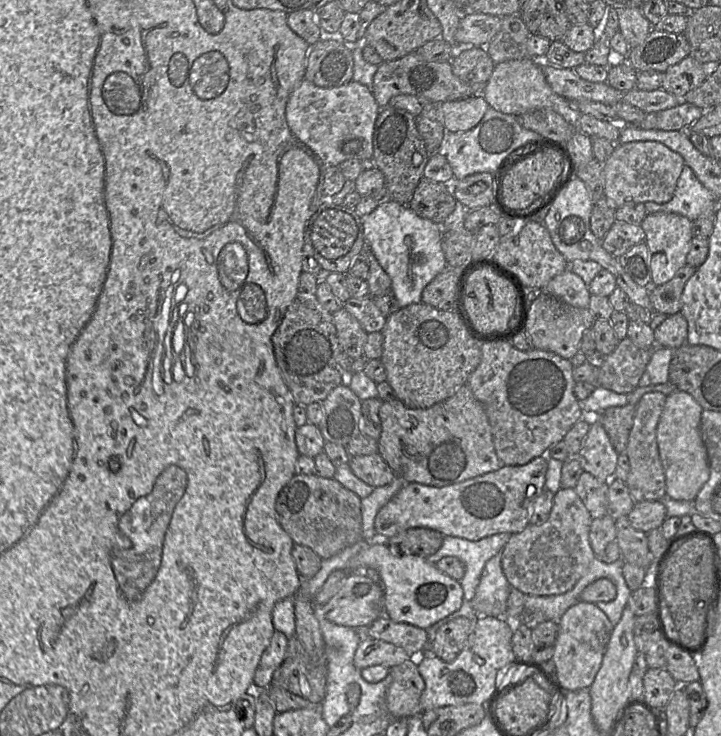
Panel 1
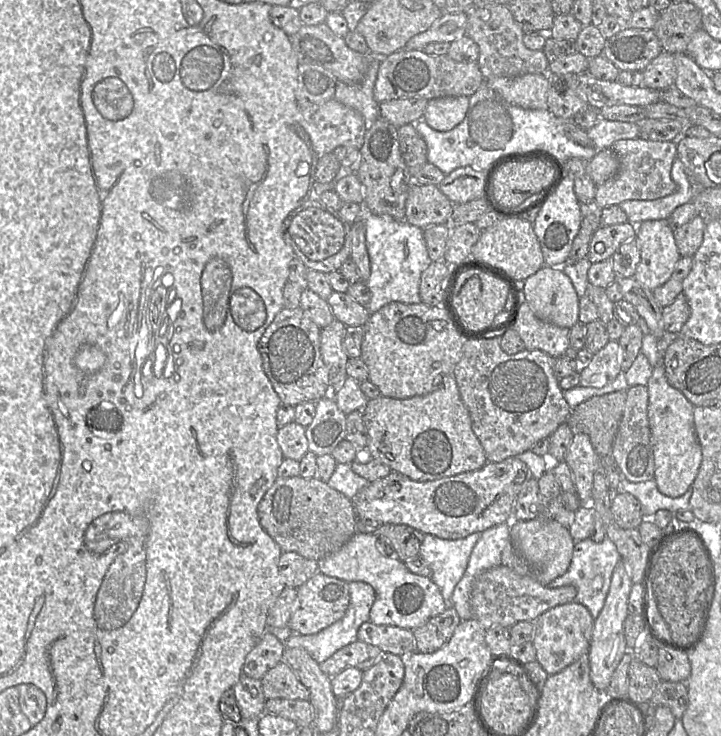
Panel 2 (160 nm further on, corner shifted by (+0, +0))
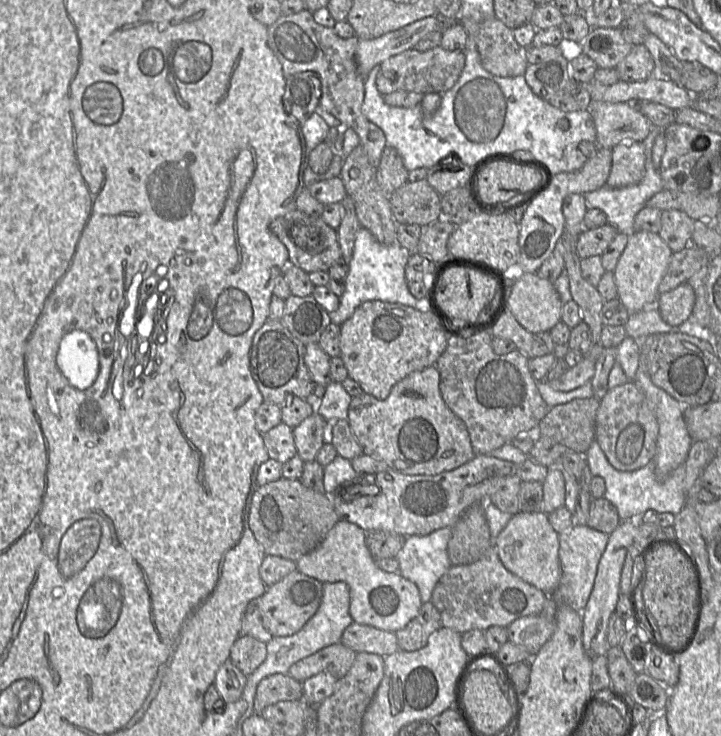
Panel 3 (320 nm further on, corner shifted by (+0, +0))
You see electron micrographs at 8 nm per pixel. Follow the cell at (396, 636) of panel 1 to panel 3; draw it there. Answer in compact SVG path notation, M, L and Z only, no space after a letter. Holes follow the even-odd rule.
M353 622L342 633L341 644L355 652L387 656L399 650L394 632Z

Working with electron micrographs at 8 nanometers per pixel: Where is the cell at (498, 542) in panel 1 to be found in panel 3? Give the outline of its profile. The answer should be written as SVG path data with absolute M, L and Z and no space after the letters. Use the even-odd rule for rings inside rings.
M449 527L435 530L427 535L408 536L401 550L394 557L399 563L398 573L417 586L422 602L430 601L438 580L452 566L447 553L450 537Z

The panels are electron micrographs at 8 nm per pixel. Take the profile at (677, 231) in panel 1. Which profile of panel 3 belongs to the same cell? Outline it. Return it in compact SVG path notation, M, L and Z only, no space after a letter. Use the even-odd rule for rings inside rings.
M634 231L629 235L617 265L613 271L617 287L617 298L630 314L648 307L654 307L658 297L658 286L662 281L673 251L658 233Z

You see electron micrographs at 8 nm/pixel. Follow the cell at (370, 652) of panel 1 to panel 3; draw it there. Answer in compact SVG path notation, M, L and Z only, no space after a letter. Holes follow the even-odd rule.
M336 643L296 662L287 674L301 683L320 673L328 673L340 679L351 668L356 653L343 644Z

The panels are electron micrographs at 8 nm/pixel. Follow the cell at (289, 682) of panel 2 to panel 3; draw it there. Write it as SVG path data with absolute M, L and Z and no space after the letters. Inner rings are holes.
M273 674L261 680L254 698L254 714L281 701L303 699L302 683L286 674Z

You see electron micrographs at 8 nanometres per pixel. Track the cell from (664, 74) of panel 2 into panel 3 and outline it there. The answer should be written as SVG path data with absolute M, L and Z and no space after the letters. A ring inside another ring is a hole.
M635 44L629 54L617 64L620 81L644 81L653 75L655 63L652 55L643 44Z

